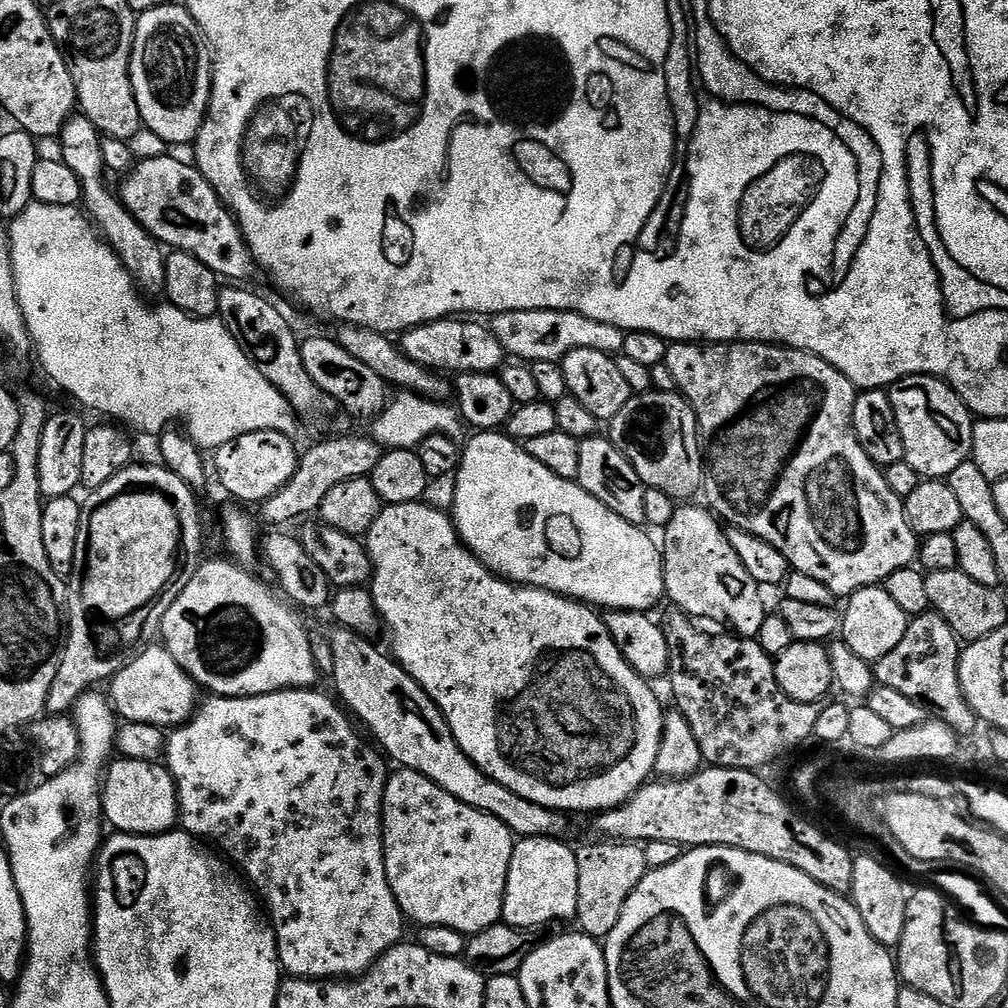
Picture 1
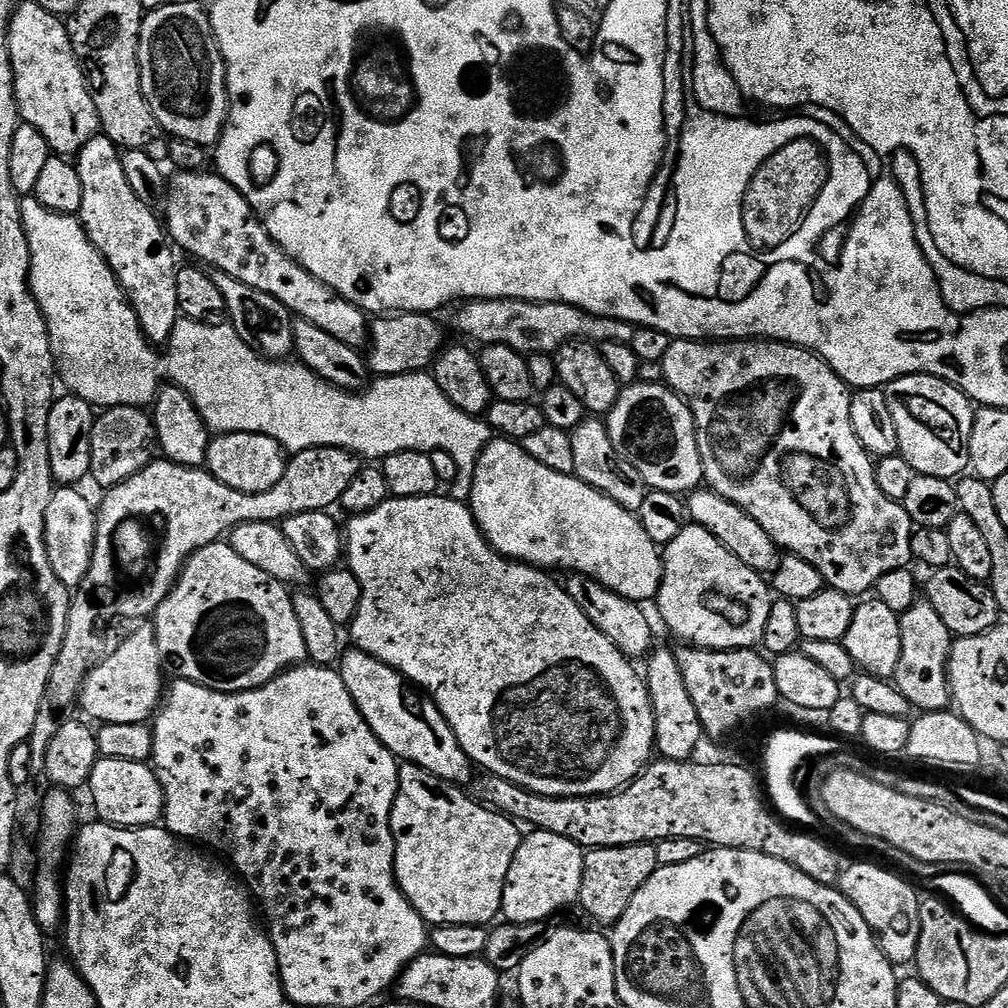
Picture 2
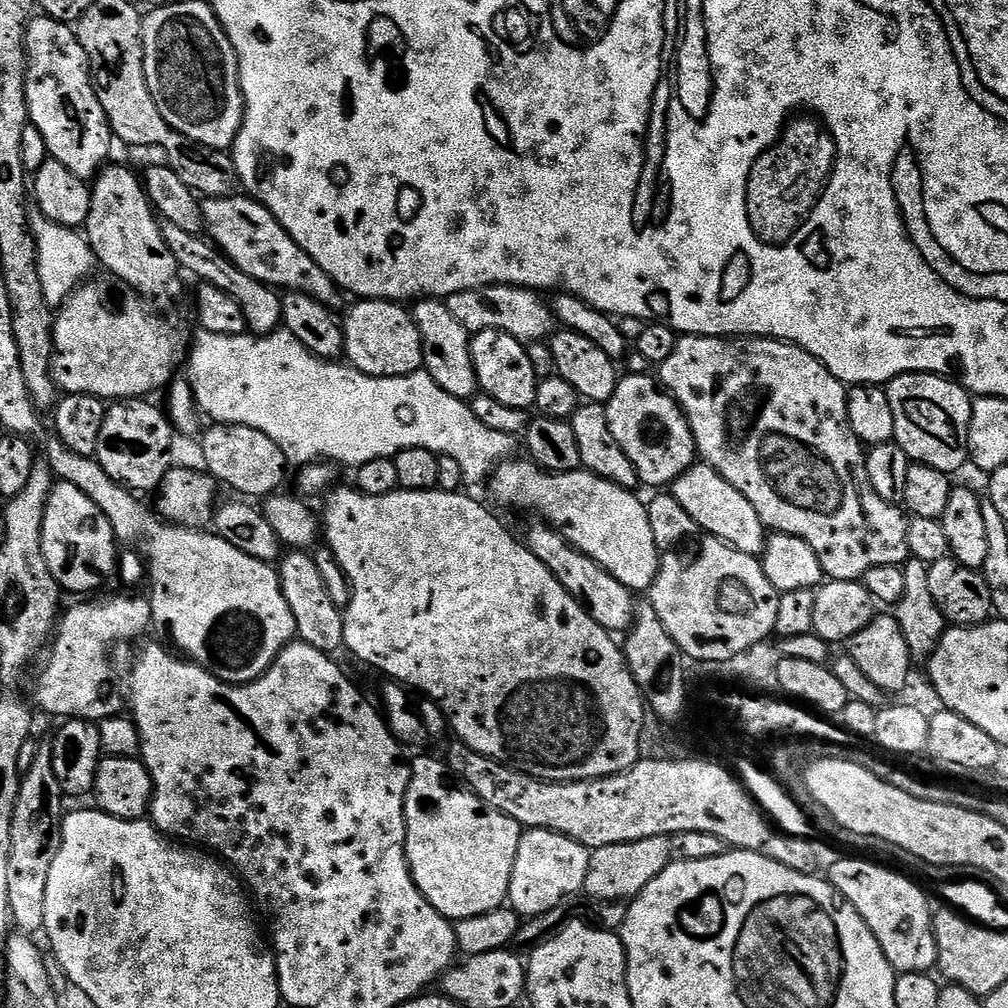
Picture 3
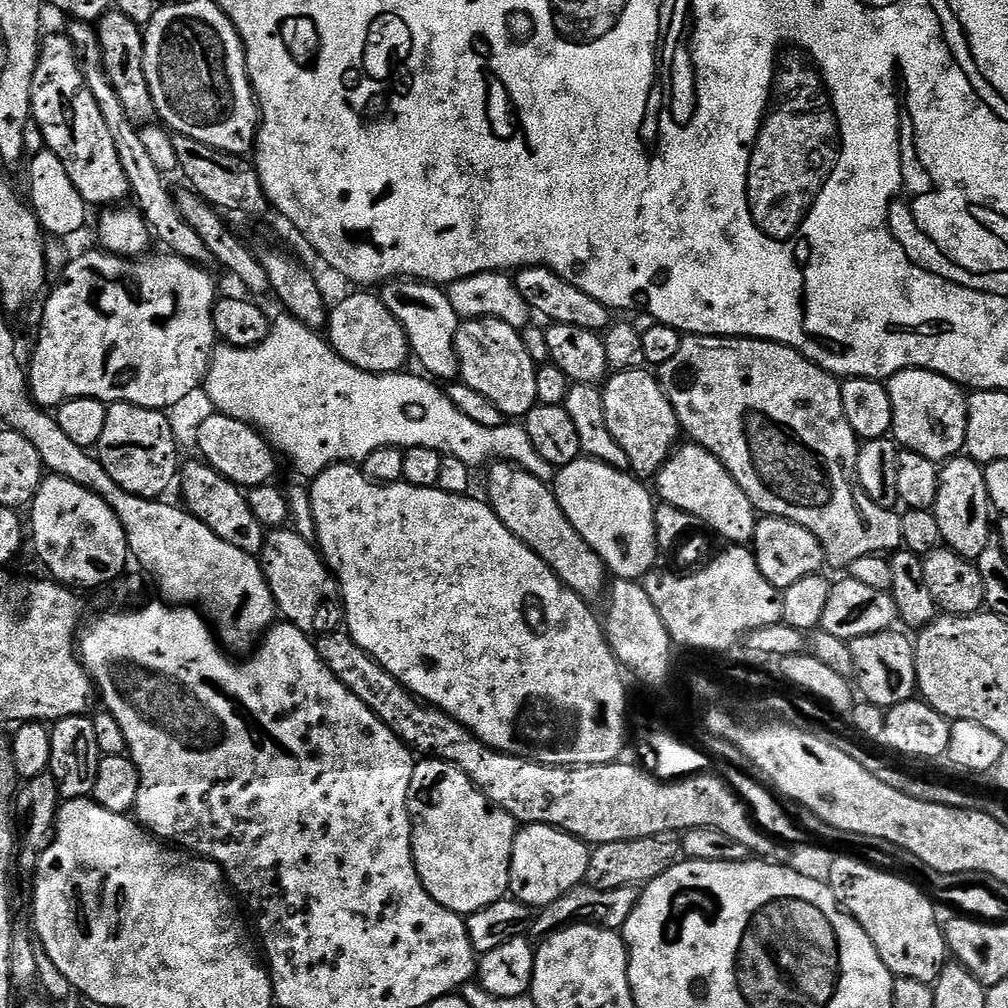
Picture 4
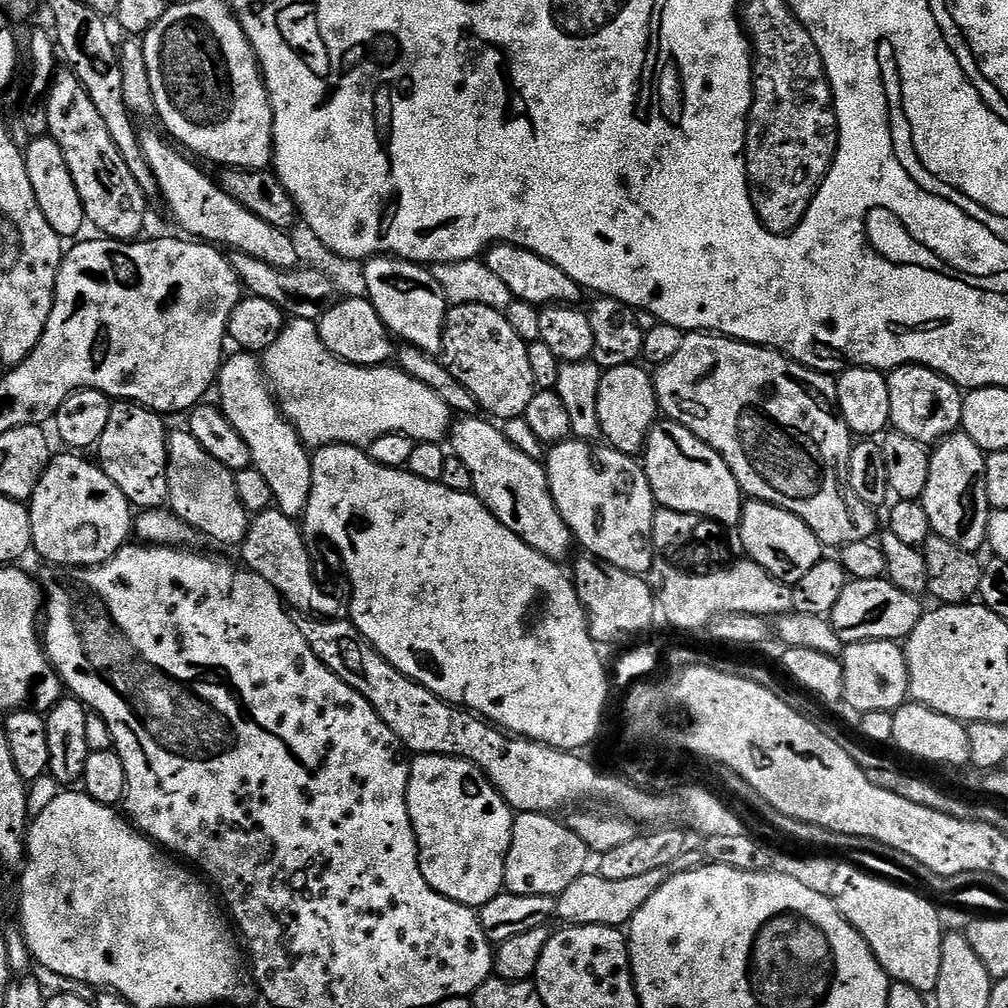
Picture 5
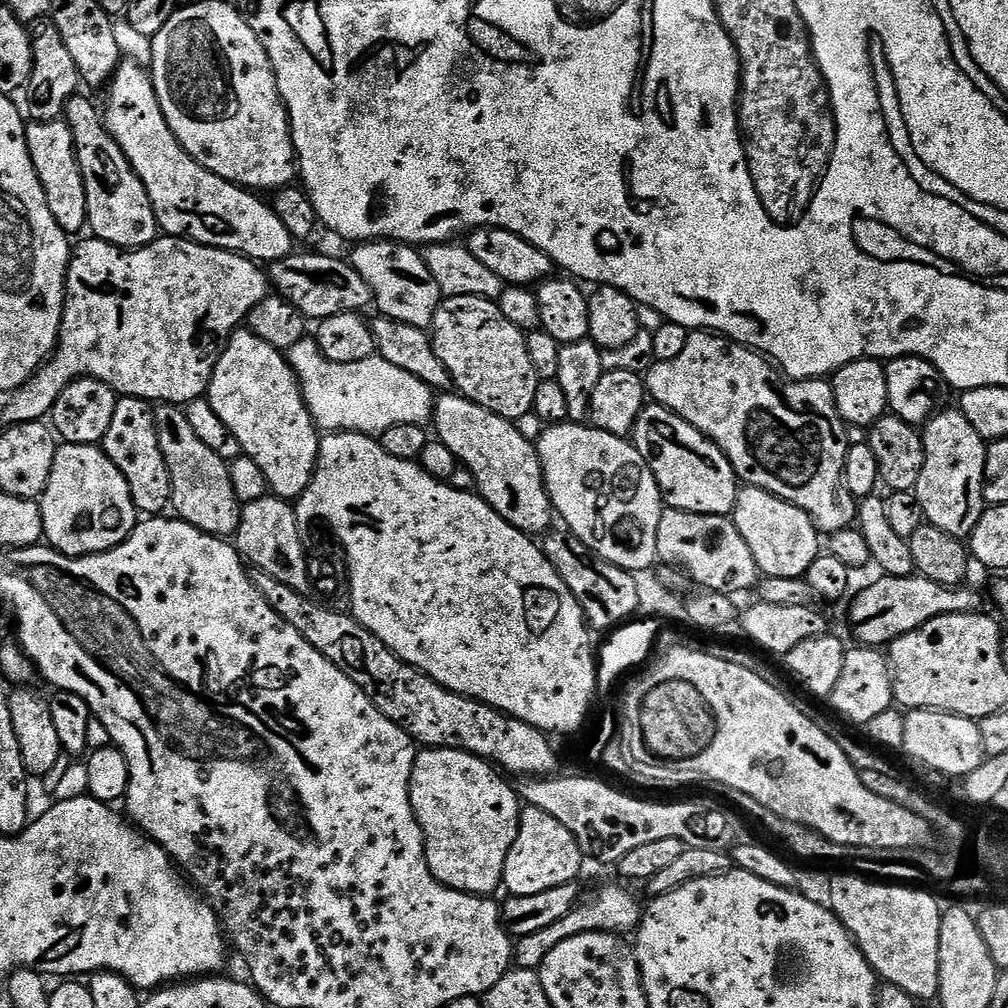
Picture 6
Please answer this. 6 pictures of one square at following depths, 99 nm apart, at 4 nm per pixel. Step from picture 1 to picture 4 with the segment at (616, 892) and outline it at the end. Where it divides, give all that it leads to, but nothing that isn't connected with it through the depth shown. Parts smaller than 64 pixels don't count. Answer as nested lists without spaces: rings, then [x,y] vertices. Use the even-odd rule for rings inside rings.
[[[679,832],[654,834],[650,838],[634,838],[622,842],[597,844],[588,853],[588,869],[584,875],[587,887],[598,890],[618,890],[618,886],[640,888],[670,870],[682,856],[682,836]]]

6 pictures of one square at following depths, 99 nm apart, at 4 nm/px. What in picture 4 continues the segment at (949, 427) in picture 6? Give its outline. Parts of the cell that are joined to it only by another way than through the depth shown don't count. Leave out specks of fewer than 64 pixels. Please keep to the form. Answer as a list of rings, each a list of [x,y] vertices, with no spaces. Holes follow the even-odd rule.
[[[964,454],[947,461],[940,468],[938,498],[934,511],[938,518],[941,541],[959,556],[965,556],[973,562],[979,561],[982,550],[986,550],[990,542],[988,536],[990,505],[986,494],[984,468],[976,461],[969,460]]]

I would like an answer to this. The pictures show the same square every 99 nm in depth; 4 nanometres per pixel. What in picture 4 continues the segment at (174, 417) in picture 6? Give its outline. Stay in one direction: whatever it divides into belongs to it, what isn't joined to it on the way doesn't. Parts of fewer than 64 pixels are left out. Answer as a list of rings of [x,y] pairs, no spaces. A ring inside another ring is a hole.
[[[195,459],[185,468],[183,465],[178,472],[178,489],[184,495],[183,507],[197,516],[203,524],[210,526],[210,530],[214,530],[214,534],[218,534],[222,542],[230,542],[230,546],[238,546],[238,550],[259,553],[264,547],[266,530],[260,525],[258,518],[254,518],[247,495],[236,484],[222,478],[222,474],[215,472],[203,459]]]

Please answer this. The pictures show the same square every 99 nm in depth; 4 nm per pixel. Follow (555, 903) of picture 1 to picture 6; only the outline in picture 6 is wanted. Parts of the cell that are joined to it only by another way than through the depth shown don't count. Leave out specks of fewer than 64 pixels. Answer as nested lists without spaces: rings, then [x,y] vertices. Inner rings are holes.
[[[525,807],[520,814],[518,838],[514,838],[510,854],[506,854],[503,887],[508,888],[508,896],[542,894],[542,890],[554,890],[554,886],[573,883],[580,872],[580,863],[585,860],[574,834],[570,834],[558,818],[550,818],[546,810]]]

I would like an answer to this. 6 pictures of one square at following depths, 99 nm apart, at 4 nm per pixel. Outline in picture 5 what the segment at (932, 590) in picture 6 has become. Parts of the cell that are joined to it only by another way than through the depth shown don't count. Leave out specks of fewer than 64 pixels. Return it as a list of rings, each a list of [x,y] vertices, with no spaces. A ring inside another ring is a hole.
[[[886,578],[878,580],[853,580],[849,579],[848,585],[842,590],[838,598],[838,606],[830,614],[830,619],[838,638],[842,638],[845,645],[866,642],[867,640],[895,640],[897,642],[907,641],[908,635],[918,626],[918,622],[924,616],[926,608],[922,603],[921,597],[906,594],[906,590],[898,590]]]

